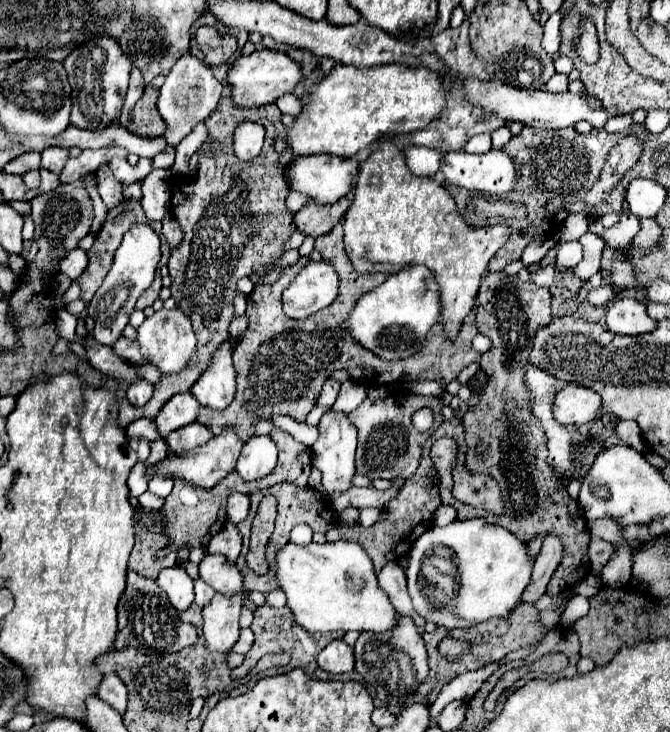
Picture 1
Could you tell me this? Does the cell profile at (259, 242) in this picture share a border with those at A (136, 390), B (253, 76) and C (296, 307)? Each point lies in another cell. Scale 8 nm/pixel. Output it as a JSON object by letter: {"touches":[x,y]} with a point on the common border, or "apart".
{"A":{"touches":[136,405]},"B":{"touches":[249,106]},"C":"apart"}

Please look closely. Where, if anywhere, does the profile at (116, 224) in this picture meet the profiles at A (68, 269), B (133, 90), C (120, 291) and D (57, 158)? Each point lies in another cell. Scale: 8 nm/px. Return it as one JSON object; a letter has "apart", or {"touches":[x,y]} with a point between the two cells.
{"A":{"touches":[85,266]},"B":"apart","C":{"touches":[113,258]},"D":"apart"}

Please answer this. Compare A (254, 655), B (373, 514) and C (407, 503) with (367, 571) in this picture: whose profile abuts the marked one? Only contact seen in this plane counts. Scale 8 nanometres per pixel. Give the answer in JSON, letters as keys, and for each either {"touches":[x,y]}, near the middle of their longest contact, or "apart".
{"A":{"touches":[306,629]},"B":"apart","C":{"touches":[360,546]}}

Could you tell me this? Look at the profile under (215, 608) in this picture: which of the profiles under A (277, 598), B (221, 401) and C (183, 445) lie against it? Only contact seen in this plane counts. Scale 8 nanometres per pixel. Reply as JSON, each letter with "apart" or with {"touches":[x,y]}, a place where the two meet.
{"A":"apart","B":"apart","C":"apart"}

